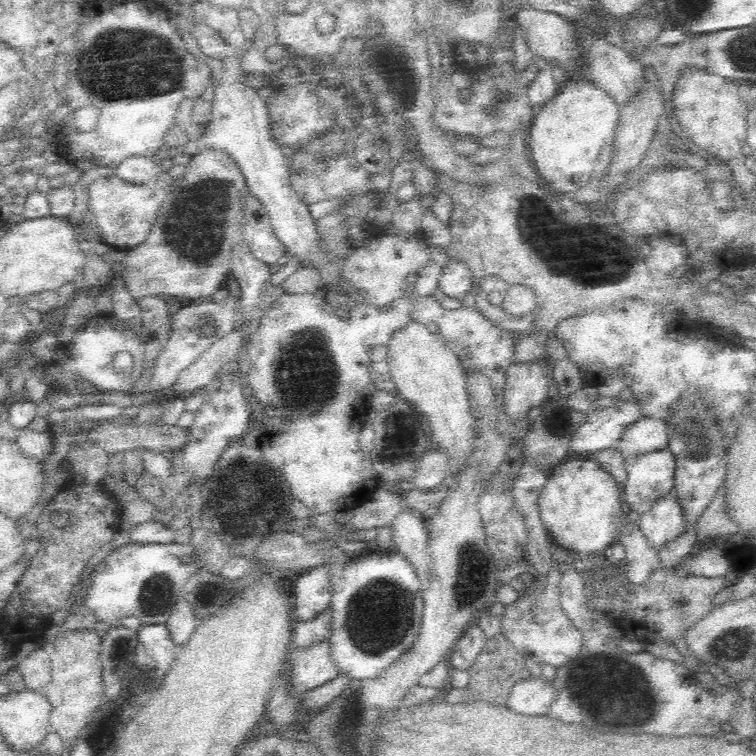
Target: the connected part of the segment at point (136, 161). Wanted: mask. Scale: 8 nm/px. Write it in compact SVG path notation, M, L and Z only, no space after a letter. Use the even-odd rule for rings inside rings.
M130 156L115 169L115 176L126 183L140 185L159 177L163 170L159 162L155 162L152 157Z

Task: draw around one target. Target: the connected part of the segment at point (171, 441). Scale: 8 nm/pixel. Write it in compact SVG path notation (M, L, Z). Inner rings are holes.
M108 423L90 430L89 438L110 457L126 450L147 448L154 452L172 450L176 452L184 446L189 437L189 428L176 425L138 426L125 423Z

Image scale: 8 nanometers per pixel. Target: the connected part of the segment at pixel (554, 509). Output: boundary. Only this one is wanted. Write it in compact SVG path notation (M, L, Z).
M573 459L566 462L564 460L554 466L548 474L546 485L538 499L538 512L553 542L566 551L571 559L577 562L581 558L590 558L598 565L605 565L608 561L609 549L616 542L620 526L625 523L620 511L621 497L622 487L608 472L602 470L596 461Z

